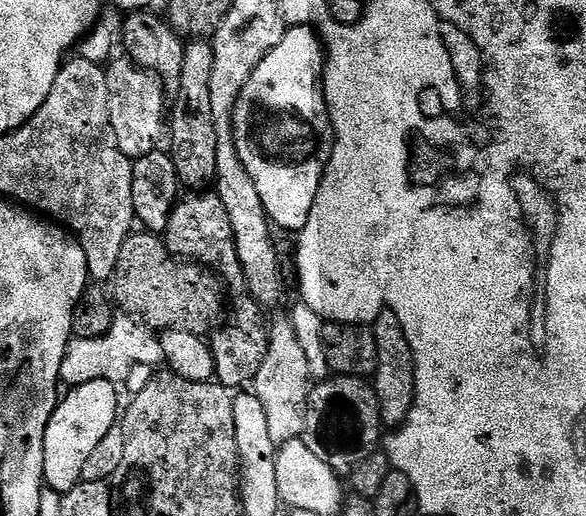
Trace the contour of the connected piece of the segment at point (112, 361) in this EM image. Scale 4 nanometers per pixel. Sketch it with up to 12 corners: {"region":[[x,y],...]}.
{"region":[[116,316],[97,339],[75,337],[60,382],[123,383],[133,365],[162,366],[160,334]]}

